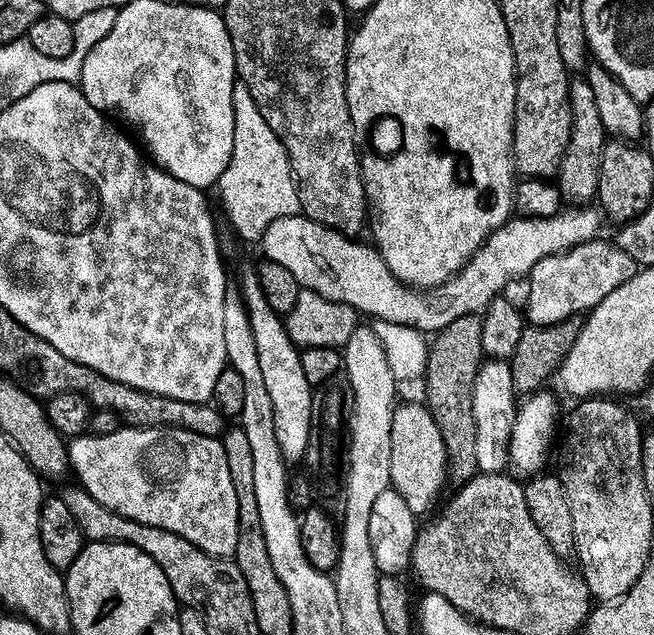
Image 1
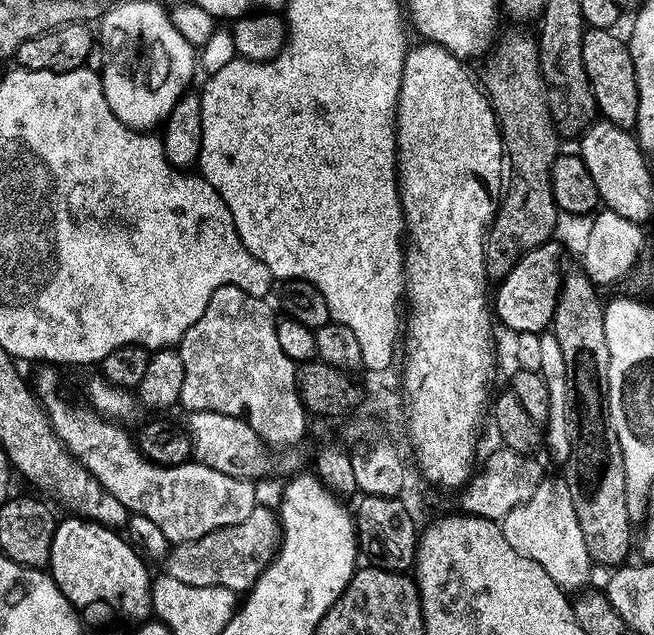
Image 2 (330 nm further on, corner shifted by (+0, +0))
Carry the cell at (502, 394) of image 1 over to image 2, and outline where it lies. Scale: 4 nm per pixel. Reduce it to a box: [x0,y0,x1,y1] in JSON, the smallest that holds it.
[500,479,594,590]

